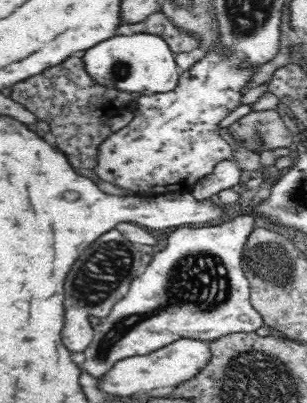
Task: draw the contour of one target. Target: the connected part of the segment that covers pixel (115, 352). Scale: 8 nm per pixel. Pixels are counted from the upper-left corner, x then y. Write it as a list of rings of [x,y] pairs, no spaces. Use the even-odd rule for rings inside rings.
[[[239,213],[235,219],[225,219],[209,227],[181,227],[173,231],[167,247],[159,251],[147,267],[143,267],[137,279],[133,279],[129,293],[115,303],[111,315],[105,319],[93,319],[95,335],[93,343],[83,351],[83,369],[95,379],[101,379],[111,367],[115,367],[115,363],[135,355],[151,355],[153,351],[165,349],[179,339],[213,343],[225,335],[255,333],[259,327],[263,327],[263,315],[251,305],[251,285],[243,269],[243,253],[249,235],[255,231],[255,221],[257,219],[253,213]]]

